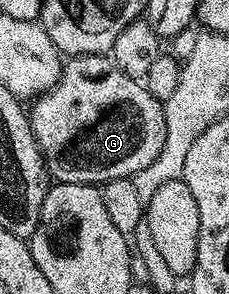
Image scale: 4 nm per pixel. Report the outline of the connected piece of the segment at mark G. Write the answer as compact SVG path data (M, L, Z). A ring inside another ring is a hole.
M102 54L69 57L63 63L60 79L31 106L28 123L44 157L49 179L56 182L103 184L112 178L132 178L154 162L165 143L166 120L161 99L154 97L143 81L126 76L111 57Z

